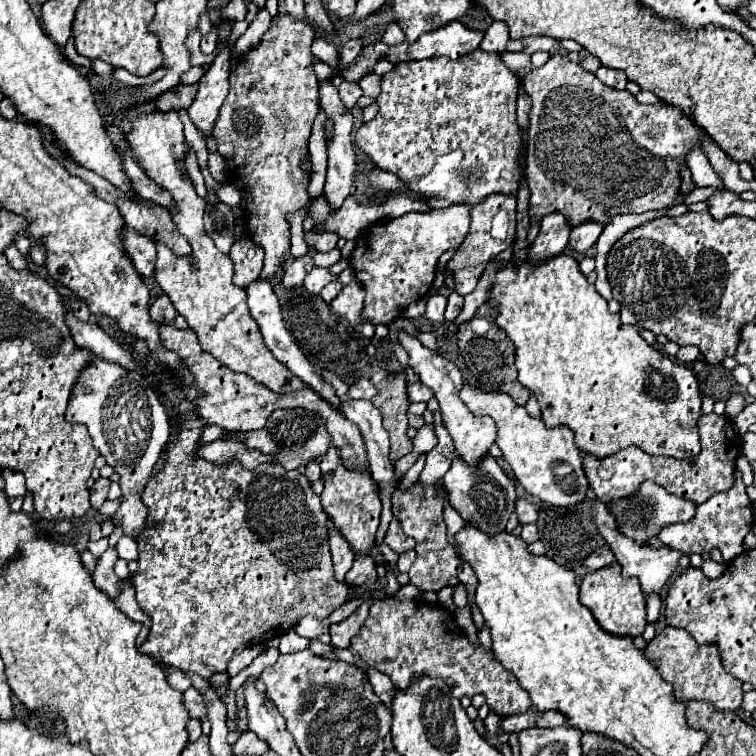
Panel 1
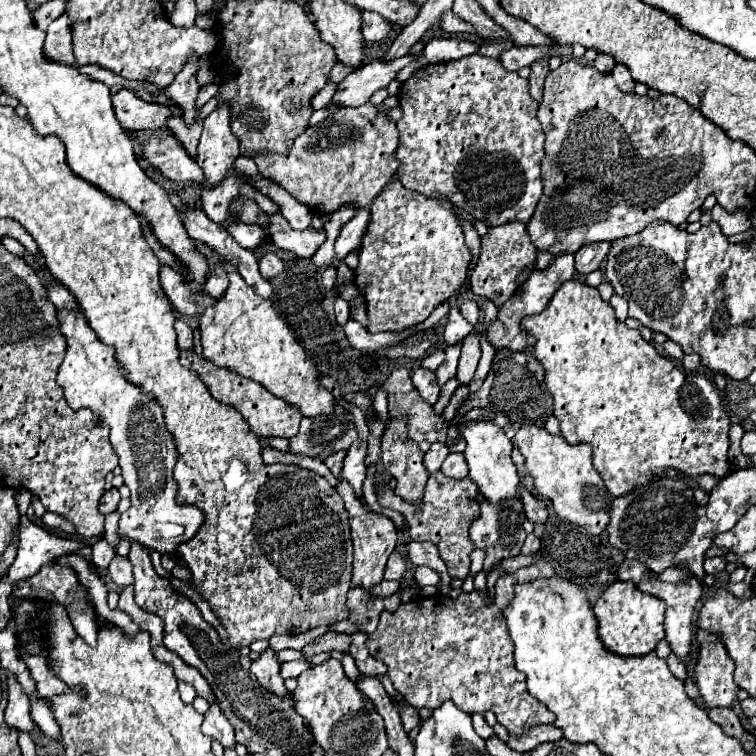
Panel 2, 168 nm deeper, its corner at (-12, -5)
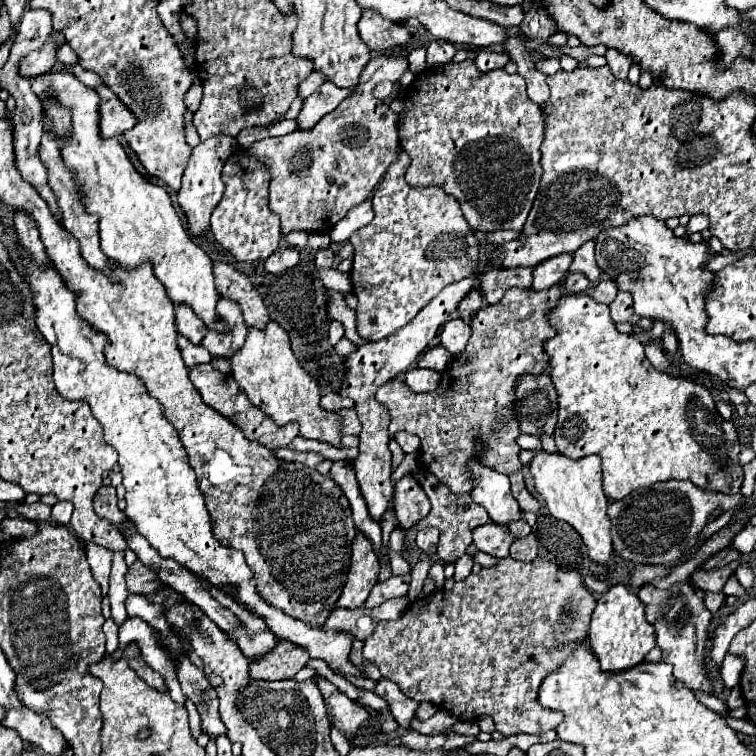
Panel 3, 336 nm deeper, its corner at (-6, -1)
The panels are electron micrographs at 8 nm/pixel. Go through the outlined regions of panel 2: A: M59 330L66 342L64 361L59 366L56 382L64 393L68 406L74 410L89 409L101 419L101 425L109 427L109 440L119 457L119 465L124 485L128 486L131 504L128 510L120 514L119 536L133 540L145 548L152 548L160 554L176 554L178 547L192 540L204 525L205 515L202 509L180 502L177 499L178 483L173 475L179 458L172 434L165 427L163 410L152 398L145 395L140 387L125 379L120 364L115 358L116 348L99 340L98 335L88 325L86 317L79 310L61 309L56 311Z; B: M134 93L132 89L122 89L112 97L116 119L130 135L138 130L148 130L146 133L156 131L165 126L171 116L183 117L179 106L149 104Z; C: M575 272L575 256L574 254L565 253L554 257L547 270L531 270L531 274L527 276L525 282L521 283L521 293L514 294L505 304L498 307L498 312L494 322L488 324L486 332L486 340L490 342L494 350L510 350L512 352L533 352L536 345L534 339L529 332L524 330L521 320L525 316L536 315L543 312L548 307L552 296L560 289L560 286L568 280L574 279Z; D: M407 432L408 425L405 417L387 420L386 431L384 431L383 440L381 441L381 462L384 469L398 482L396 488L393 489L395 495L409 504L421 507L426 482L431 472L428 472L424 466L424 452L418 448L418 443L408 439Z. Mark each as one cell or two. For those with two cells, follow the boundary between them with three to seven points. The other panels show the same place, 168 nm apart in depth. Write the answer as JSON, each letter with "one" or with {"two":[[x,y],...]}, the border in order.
{"A":"one","B":"one","C":"one","D":"one"}

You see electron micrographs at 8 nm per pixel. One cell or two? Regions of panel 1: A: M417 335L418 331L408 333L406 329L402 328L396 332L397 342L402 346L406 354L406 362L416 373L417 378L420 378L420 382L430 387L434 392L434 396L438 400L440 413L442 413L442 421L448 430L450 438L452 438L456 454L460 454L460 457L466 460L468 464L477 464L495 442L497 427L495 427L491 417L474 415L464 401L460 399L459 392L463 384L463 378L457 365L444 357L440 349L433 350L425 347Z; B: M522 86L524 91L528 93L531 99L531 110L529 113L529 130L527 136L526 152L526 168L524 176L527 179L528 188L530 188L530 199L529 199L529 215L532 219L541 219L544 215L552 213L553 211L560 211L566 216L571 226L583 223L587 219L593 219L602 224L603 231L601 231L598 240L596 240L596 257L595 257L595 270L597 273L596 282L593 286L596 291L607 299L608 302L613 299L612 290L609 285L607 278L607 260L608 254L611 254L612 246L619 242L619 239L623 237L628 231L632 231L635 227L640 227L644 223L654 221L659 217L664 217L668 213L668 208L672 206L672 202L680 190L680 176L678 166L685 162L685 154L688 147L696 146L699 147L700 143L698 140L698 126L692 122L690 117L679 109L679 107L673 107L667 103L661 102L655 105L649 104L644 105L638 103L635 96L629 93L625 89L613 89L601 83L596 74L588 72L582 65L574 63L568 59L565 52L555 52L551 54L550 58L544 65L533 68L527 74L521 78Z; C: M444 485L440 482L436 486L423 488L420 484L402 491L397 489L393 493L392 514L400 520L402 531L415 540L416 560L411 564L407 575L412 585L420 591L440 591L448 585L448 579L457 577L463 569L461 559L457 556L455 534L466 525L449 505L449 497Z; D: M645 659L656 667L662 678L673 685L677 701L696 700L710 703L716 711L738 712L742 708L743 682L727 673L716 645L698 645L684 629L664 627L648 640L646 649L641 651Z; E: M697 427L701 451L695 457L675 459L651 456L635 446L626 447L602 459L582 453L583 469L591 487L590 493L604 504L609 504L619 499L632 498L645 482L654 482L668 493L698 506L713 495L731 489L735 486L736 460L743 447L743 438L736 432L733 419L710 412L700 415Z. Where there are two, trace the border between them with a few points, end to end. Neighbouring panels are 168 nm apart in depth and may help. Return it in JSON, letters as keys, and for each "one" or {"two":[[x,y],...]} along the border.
{"A":"one","B":{"two":[[667,208],[663,207],[637,213],[617,213],[603,226]]},"C":{"two":[[436,486],[436,492],[442,499],[441,514],[446,528],[445,536],[454,547]]},"D":"one","E":"one"}

